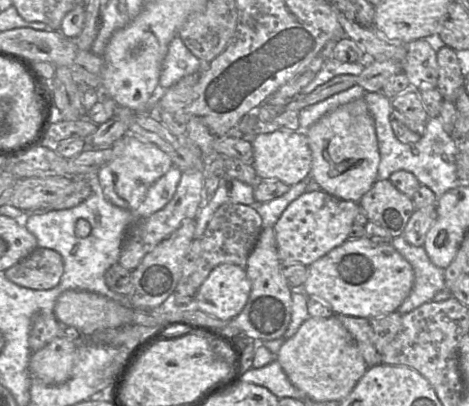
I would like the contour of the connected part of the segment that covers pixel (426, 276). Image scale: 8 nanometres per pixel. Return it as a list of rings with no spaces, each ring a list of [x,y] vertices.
[[[402,236],[393,238],[390,244],[409,262],[415,275],[409,296],[397,309],[404,315],[432,301],[439,291],[446,289],[444,269],[430,261],[423,246],[410,245]]]

